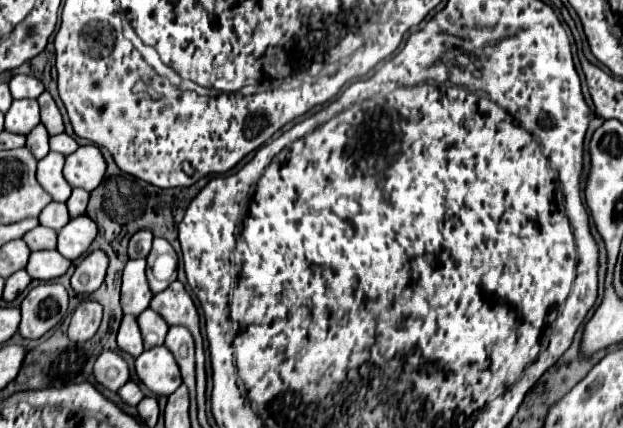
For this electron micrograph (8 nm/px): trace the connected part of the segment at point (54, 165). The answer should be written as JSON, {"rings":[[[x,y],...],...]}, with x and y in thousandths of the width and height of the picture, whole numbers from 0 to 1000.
{"rings":[[[79,355],[69,374],[63,374],[63,388],[59,388],[63,430],[91,472],[108,472],[108,463],[114,458],[114,444],[117,444],[111,435],[111,425],[101,416],[101,402],[98,402],[101,383],[104,383],[104,364],[101,360]]]}

